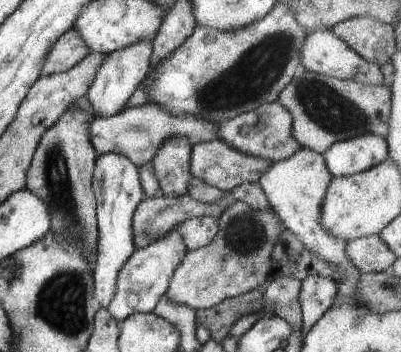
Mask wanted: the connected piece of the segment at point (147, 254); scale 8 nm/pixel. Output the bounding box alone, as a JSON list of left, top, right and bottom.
[107,230,187,323]

